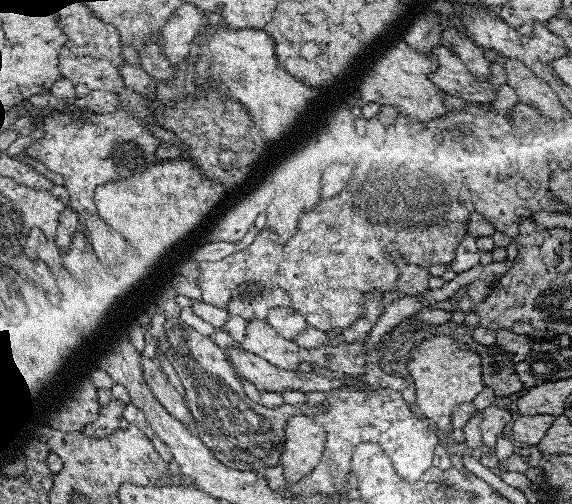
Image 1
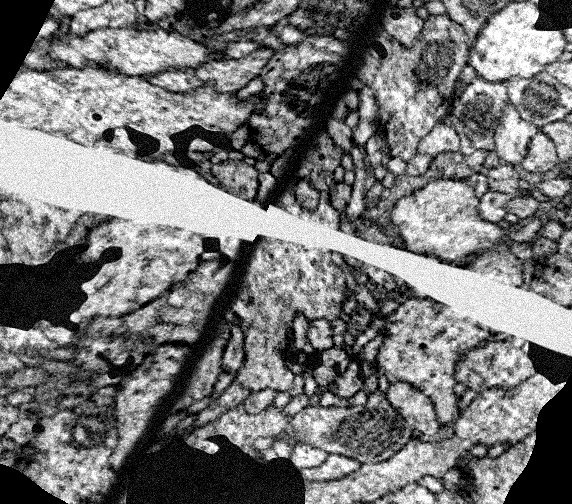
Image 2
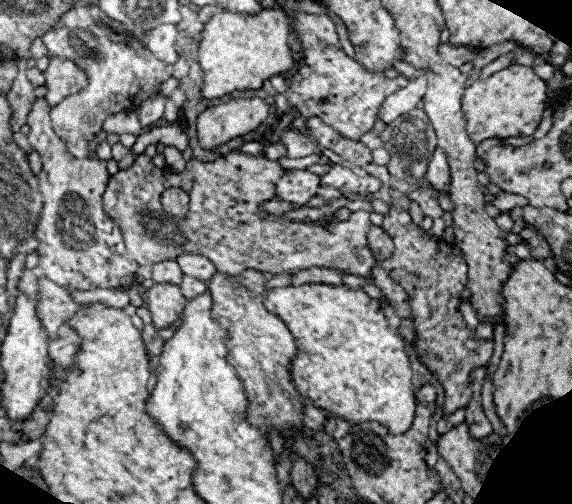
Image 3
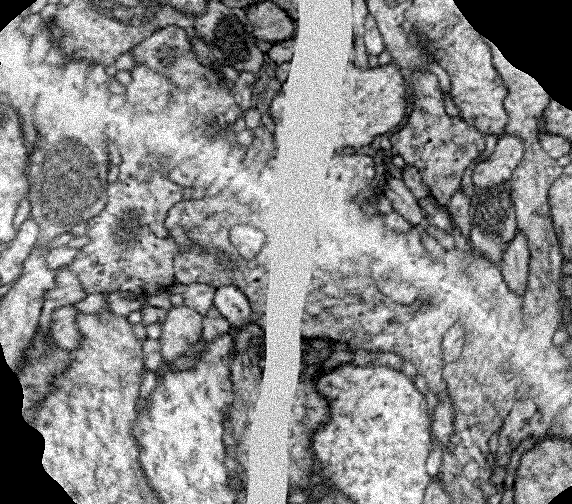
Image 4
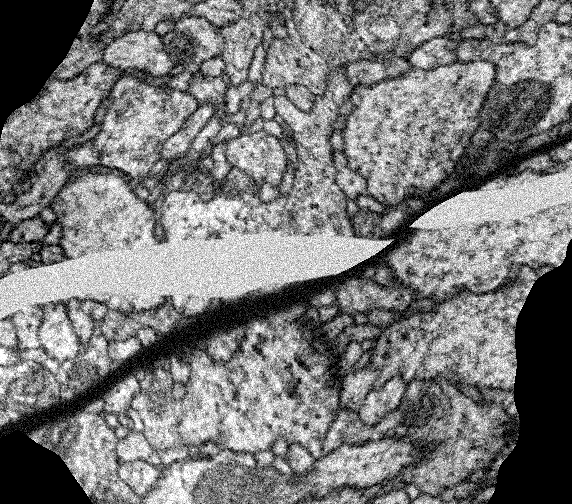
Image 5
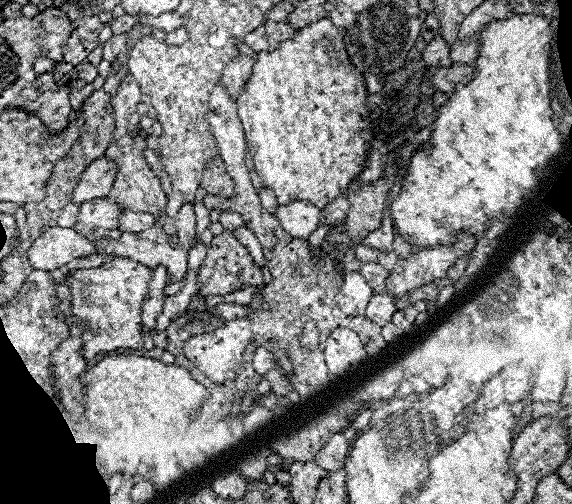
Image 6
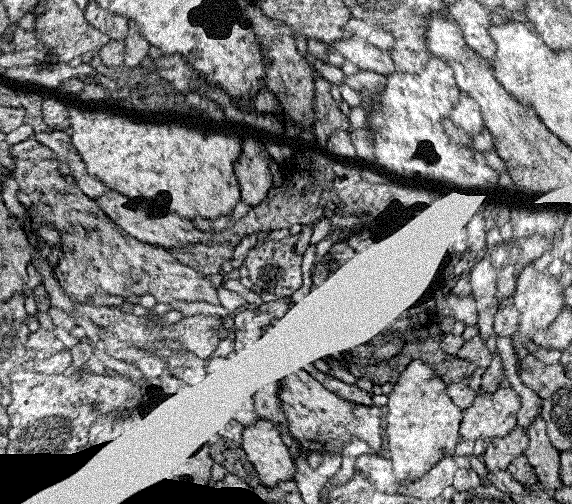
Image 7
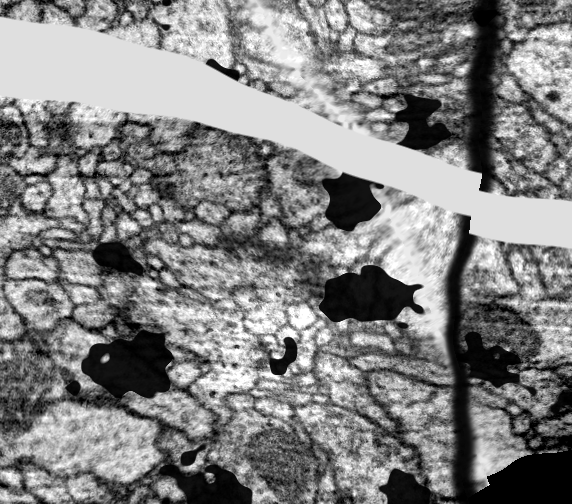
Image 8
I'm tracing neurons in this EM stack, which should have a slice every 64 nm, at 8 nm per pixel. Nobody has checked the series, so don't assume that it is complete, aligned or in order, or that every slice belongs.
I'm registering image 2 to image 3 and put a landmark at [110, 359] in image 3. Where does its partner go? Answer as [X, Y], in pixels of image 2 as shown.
[168, 126]

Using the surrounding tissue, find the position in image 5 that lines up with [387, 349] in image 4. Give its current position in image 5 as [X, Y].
[333, 160]

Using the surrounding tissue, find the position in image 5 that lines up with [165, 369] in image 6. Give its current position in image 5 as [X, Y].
[139, 209]

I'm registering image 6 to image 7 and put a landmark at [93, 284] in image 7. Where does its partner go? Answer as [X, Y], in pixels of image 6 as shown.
[151, 71]

